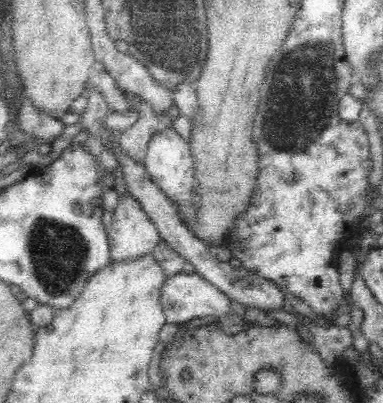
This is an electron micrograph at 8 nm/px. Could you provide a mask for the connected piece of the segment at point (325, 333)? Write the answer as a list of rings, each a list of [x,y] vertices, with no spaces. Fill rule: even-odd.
[[[307,320],[306,325],[311,332],[311,338],[314,339],[318,351],[328,363],[338,360],[342,357],[343,352],[350,347],[354,347],[354,334],[346,327],[332,325],[324,327],[316,325],[314,322]]]

